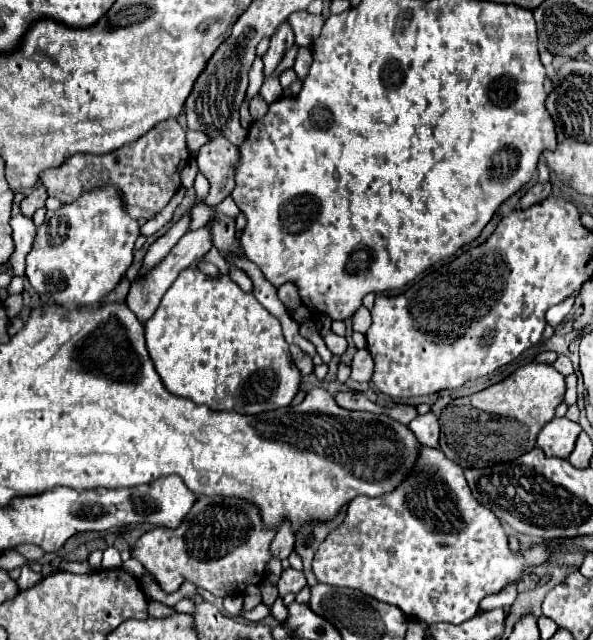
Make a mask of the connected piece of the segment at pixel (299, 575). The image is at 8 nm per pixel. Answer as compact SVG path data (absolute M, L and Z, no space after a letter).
M285 569L281 573L281 579L277 583L277 589L279 589L279 595L287 595L287 593L299 593L303 587L307 585L305 581L305 575L303 571L297 571L297 569Z

